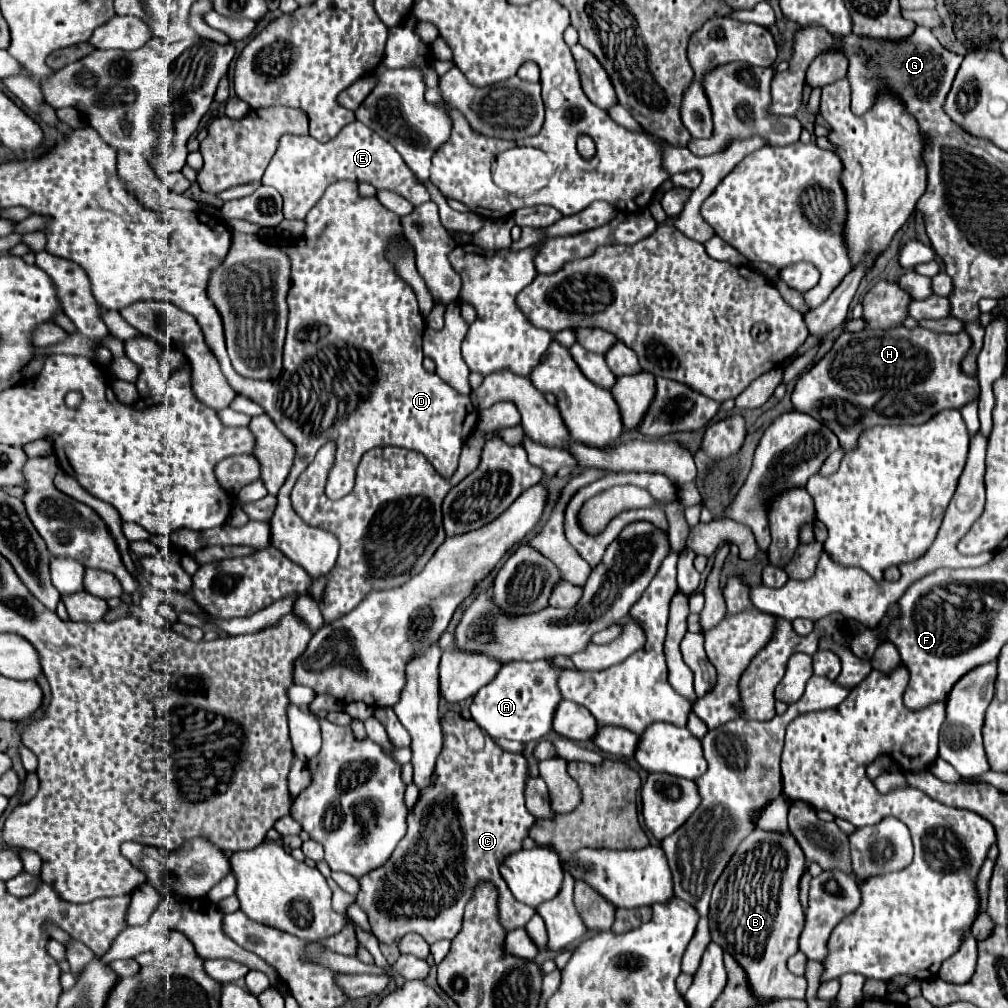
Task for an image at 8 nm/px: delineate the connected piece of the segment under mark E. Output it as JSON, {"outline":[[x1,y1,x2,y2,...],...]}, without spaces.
{"outline":[[361,122,347,124,333,140,319,142,313,136,283,136,279,148,263,176,263,184,273,186,283,196,283,214,287,220,305,218,307,212,321,200,325,190,339,182,369,182,377,190,389,190,413,206,429,202,429,192,419,178,405,166,401,154,379,134]]}

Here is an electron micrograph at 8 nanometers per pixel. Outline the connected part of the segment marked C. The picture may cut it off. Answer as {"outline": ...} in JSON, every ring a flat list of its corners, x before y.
{"outline":[[453,710,443,714,441,728,445,742,435,766,433,782,427,790,421,792,413,814,407,816,409,828,403,842,399,842,395,854,387,864,383,864,379,870,373,870,371,874,365,874,359,880,361,892,357,894,357,904,369,916,369,924,377,940,385,944,391,944,393,940,399,940,403,934,413,930,419,932,429,944,441,938,453,940,461,930,463,906,469,902,471,892,479,880,495,882,495,886,499,888,499,916,507,930,525,926,535,914,535,910,531,910,527,904,515,900,499,872,499,866,505,862,505,858,523,848,523,840,529,836,531,828,537,822,537,818,525,808,523,792,529,780,527,758,523,754,505,752,491,740,487,732,479,728,477,722,463,718]]}

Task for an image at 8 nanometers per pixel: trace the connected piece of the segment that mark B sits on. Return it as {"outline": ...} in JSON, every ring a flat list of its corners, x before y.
{"outline":[[755,830,733,854,727,870,713,888,709,928,711,938,745,966,749,982,759,998,805,998,807,980,787,970,787,960,799,950,803,908,799,904,799,878,805,872,805,856,791,834]]}

